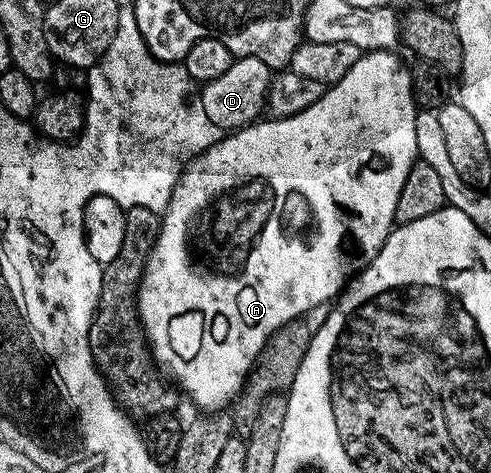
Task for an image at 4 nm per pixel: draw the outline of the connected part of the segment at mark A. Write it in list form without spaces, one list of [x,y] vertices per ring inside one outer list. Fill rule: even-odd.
[[[392,49],[363,52],[360,59],[354,61],[350,73],[331,84],[324,95],[314,105],[310,105],[310,109],[302,109],[302,113],[285,119],[268,117],[264,119],[265,123],[255,121],[247,127],[225,134],[214,146],[192,160],[180,175],[172,199],[163,208],[160,232],[140,282],[136,307],[140,310],[140,326],[148,341],[152,362],[187,398],[189,395],[201,407],[201,412],[223,412],[246,386],[248,374],[256,358],[264,354],[269,337],[282,329],[282,325],[314,309],[314,305],[335,300],[349,280],[378,254],[388,234],[394,230],[398,193],[402,193],[406,173],[410,173],[410,169],[418,162],[418,133],[414,131],[418,104],[416,94],[412,92],[412,71],[404,68],[403,61],[396,53]]]

